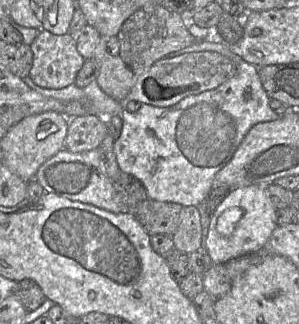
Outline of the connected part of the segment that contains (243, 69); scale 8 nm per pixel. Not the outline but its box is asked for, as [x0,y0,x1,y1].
[22,40,279,207]

